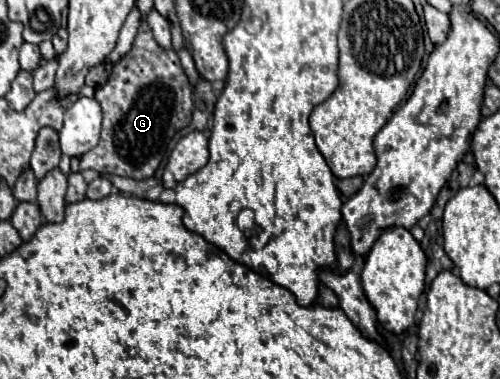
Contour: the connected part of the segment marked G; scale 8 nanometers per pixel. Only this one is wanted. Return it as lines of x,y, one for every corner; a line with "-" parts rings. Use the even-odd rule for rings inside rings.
144,21
138,29
132,49
114,65
110,79
96,89
96,101
102,107
104,123
100,143
80,159
80,171
94,169
102,175
120,175
130,179
148,179
162,163
172,135
186,127
192,117
194,87
190,85
176,51
158,47

